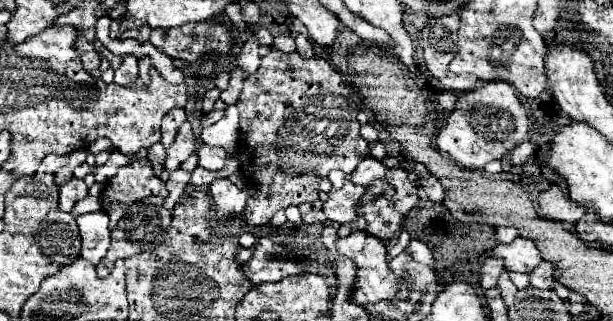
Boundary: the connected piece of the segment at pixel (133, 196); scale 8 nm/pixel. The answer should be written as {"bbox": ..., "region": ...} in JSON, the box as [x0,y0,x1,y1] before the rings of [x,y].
{"bbox":[101,157,169,229],"region":[[[145,157],[131,161],[129,165],[123,165],[119,173],[105,183],[105,189],[101,191],[101,205],[103,211],[109,215],[113,229],[117,221],[121,219],[123,211],[139,199],[145,199],[149,195],[161,195],[167,197],[169,191],[165,183],[155,175],[151,163],[147,163]]]}

